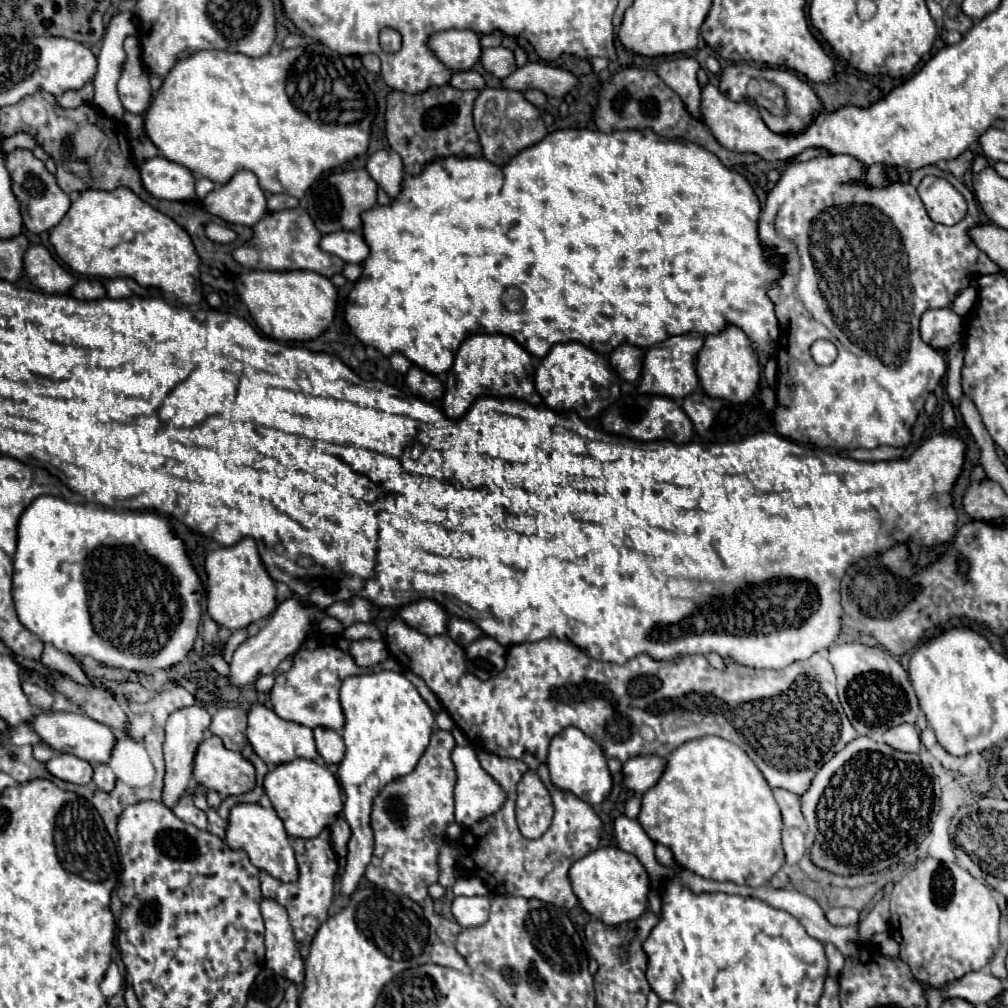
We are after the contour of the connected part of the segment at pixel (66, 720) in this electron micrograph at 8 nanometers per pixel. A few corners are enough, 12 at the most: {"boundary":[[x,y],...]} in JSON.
{"boundary":[[62,711],[30,725],[52,749],[90,765],[108,763],[108,725]]}

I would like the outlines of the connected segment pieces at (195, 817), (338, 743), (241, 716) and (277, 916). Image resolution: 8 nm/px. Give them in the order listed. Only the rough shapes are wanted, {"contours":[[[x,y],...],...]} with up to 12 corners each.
{"contours":[[[182,797],[172,811],[186,823],[206,829],[206,813]],[[314,729],[320,757],[340,763],[344,757],[344,741],[340,733]],[[240,707],[216,709],[210,733],[232,751],[248,743],[248,715]],[[262,899],[266,967],[296,985],[304,961],[286,909]]]}

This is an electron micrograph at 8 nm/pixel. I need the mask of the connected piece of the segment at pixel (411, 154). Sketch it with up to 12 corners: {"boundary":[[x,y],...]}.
{"boundary":[[478,91],[386,95],[386,139],[406,175],[480,157]]}

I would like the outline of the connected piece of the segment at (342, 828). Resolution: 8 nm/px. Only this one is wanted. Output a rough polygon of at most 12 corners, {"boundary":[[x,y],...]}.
{"boundary":[[338,817],[332,827],[332,847],[338,857],[346,857],[350,825]]}

